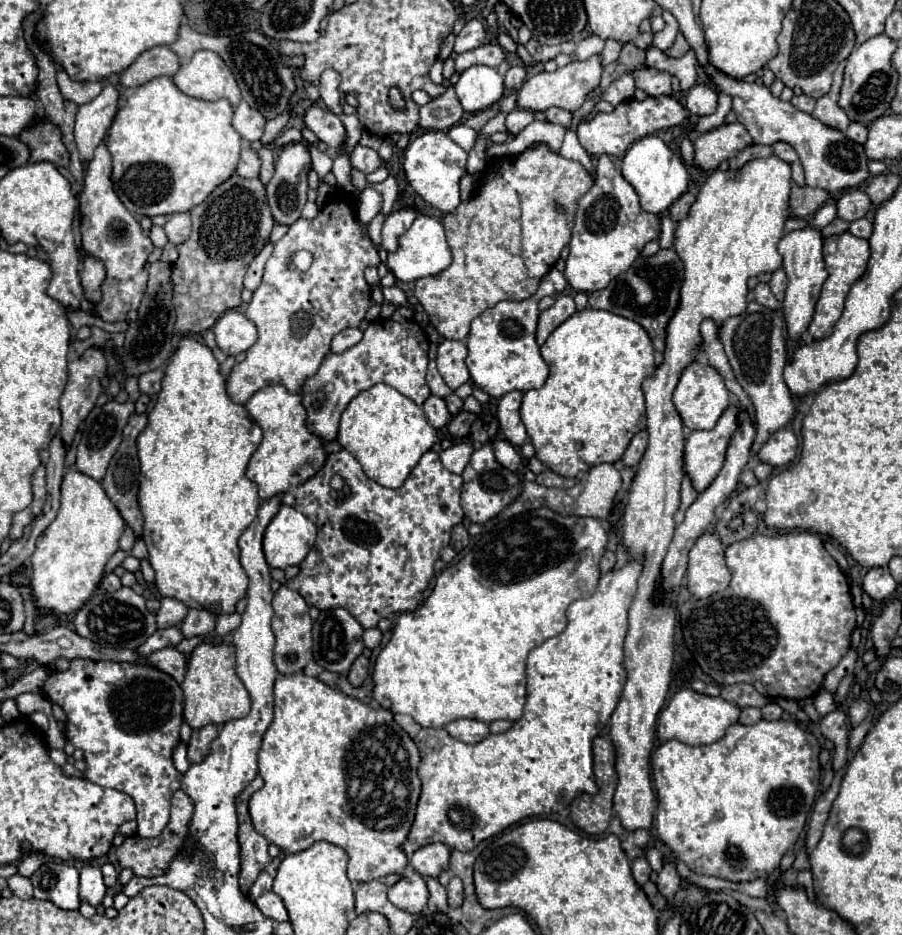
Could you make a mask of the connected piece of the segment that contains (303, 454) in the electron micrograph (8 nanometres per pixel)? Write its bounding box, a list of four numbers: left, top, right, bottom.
[246,386,326,500]

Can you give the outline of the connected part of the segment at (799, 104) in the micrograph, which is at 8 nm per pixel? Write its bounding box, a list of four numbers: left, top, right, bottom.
[790,94,814,114]

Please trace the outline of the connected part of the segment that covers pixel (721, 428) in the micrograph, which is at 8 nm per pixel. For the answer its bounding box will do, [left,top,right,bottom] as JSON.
[684,406,738,492]

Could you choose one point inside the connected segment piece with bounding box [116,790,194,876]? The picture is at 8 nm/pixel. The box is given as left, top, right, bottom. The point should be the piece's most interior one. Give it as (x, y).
(144, 856)

